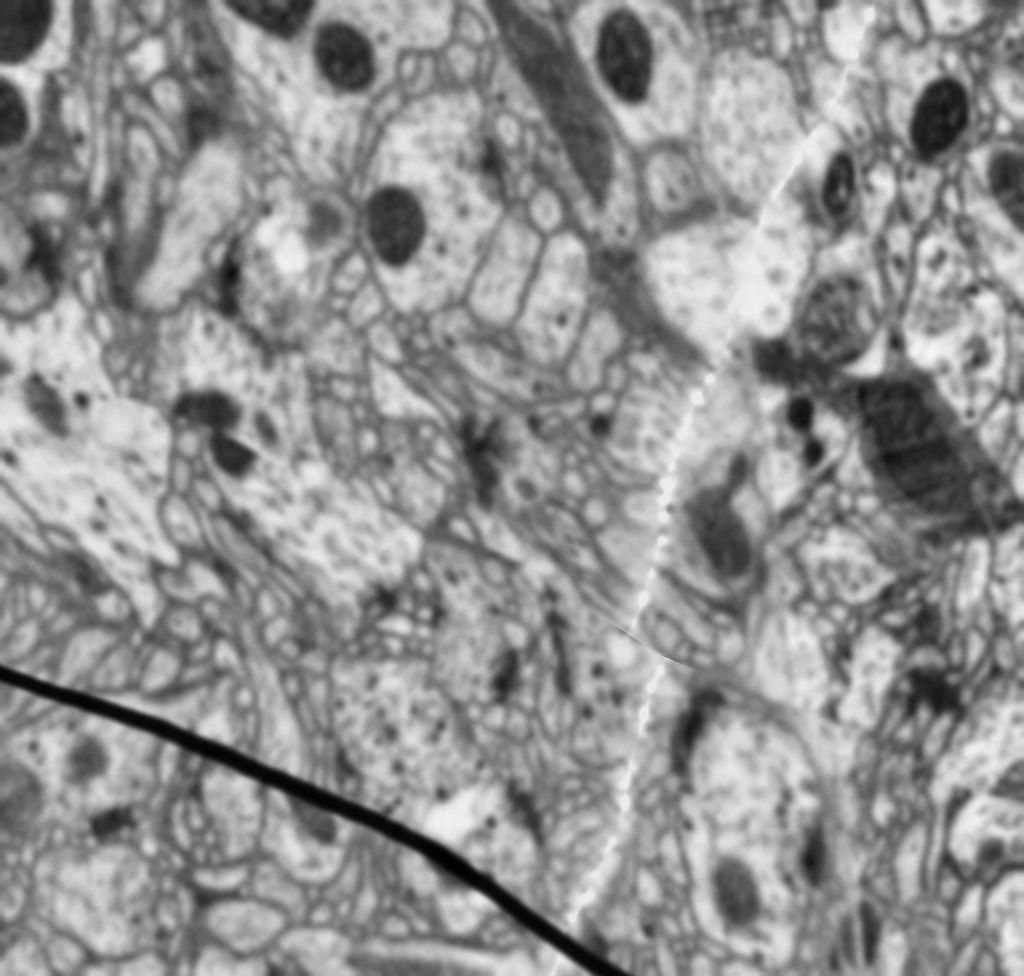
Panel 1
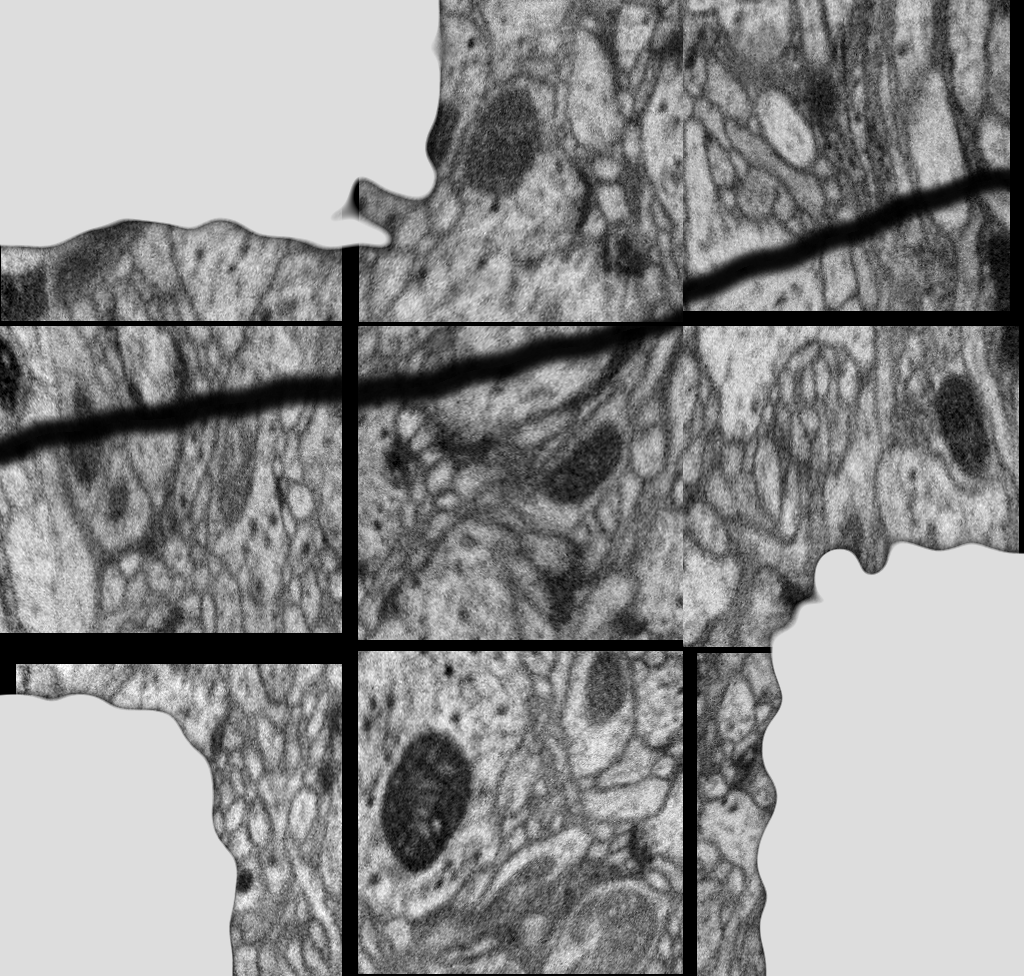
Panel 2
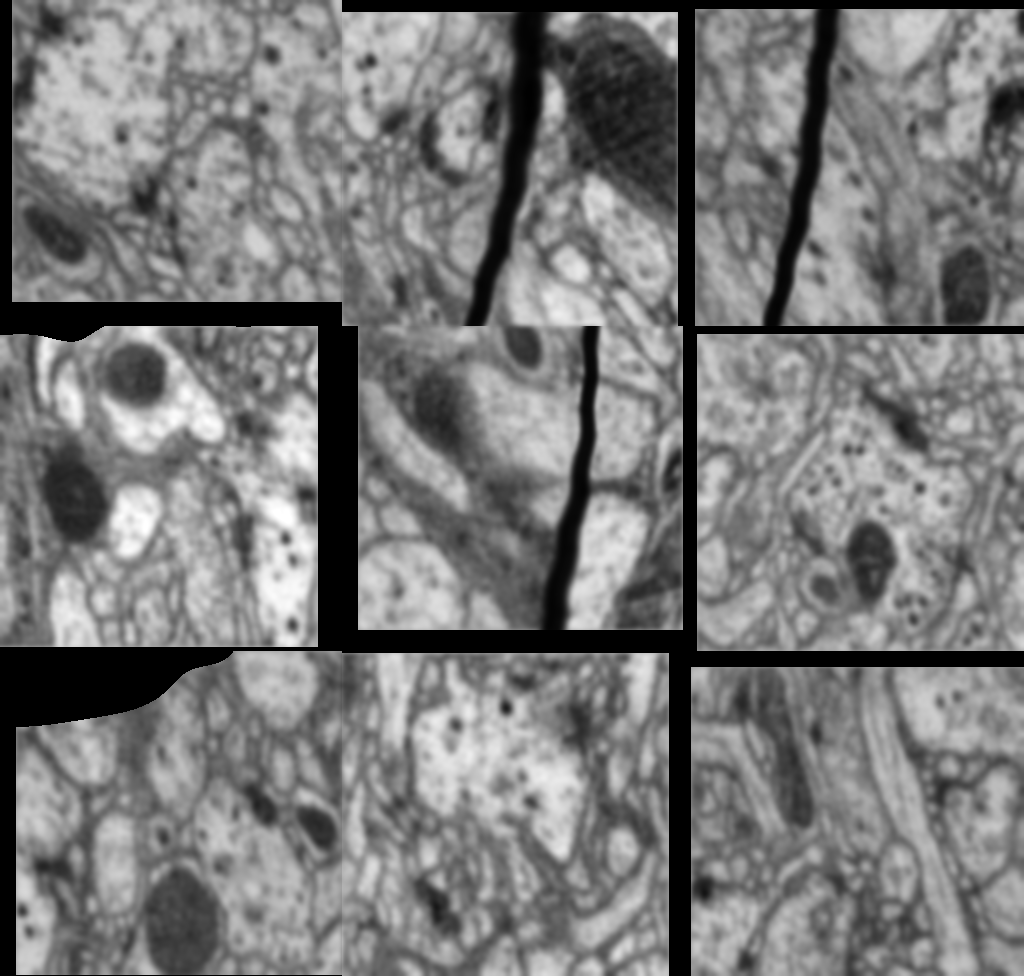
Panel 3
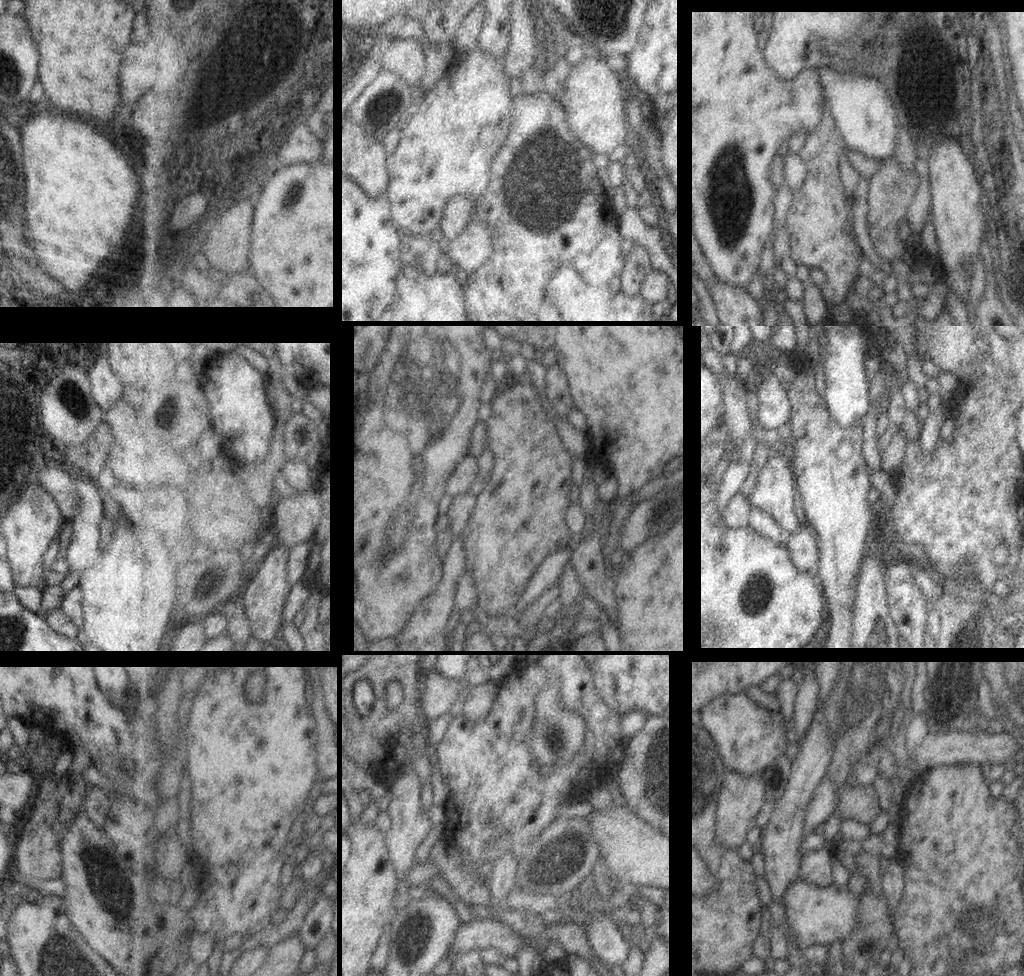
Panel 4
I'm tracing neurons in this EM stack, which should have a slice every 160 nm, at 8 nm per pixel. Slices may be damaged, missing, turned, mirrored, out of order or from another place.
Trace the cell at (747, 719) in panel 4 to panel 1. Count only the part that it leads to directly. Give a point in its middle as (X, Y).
(232, 797)

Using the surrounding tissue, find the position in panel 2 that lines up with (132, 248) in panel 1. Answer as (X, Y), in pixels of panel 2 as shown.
(673, 171)

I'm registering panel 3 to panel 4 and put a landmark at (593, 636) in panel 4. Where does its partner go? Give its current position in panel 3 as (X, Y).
(851, 405)

